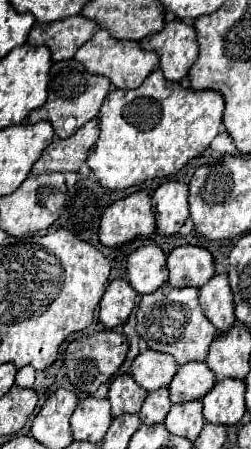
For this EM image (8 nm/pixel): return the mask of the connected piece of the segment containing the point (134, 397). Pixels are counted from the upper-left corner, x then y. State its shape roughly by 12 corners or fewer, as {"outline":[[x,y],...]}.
{"outline":[[132,375],[108,389],[112,415],[138,413],[148,393]]}

